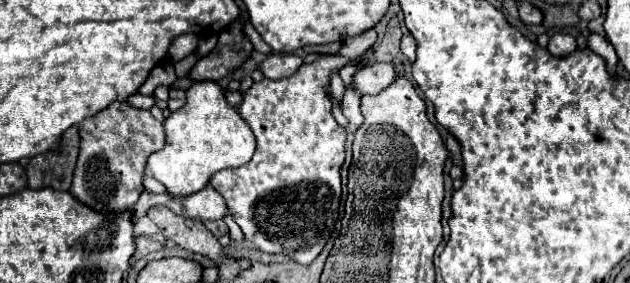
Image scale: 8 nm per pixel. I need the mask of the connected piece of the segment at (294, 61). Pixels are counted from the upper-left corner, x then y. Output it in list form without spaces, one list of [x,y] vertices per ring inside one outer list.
[[[269,54],[259,64],[259,70],[263,72],[265,78],[281,80],[295,74],[301,64],[303,64],[303,58],[297,54]]]

